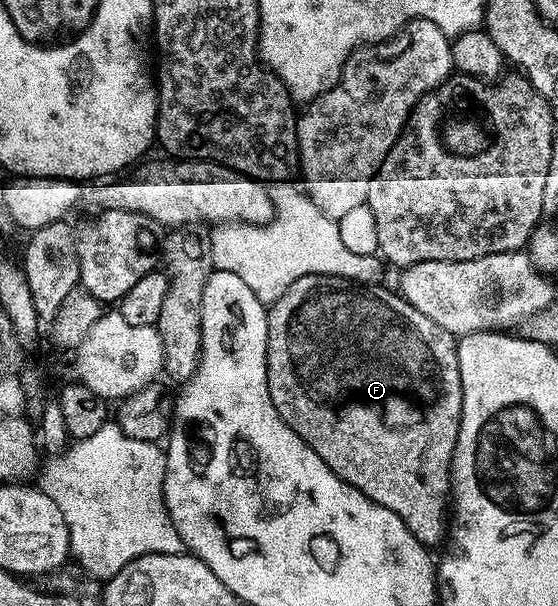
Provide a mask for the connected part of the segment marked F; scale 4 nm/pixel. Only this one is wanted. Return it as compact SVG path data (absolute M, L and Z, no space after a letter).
M308 274L304 278L296 278L276 302L269 305L266 314L266 377L268 378L268 394L284 422L324 458L324 462L344 482L356 486L372 502L392 510L392 514L400 514L404 526L412 530L412 534L420 543L427 546L441 545L448 536L448 505L452 500L450 487L450 471L454 462L456 438L460 434L460 418L462 417L462 383L460 382L460 366L458 365L458 346L456 337L444 326L436 326L432 318L420 314L416 306L412 306L397 291L389 292L378 284L356 284L343 276L321 276Z

